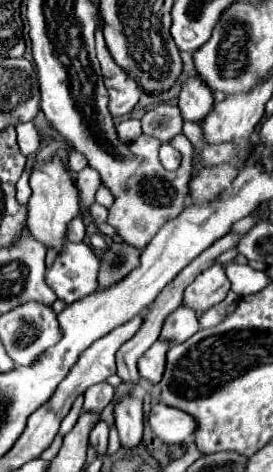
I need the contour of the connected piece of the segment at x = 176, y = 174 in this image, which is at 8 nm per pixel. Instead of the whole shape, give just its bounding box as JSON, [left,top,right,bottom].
[107,133,193,249]

